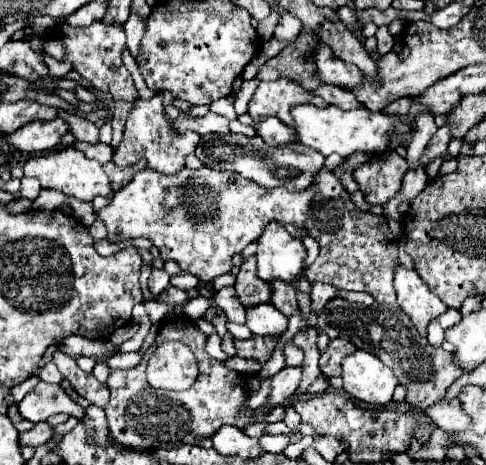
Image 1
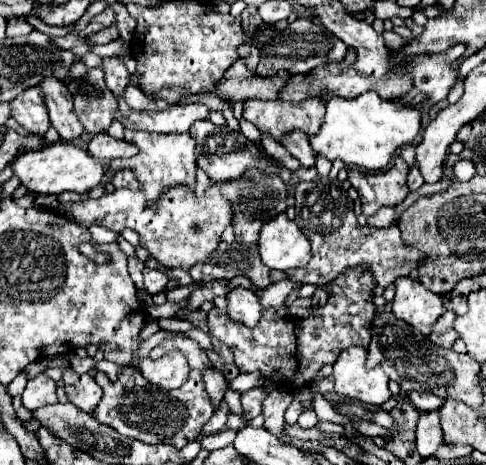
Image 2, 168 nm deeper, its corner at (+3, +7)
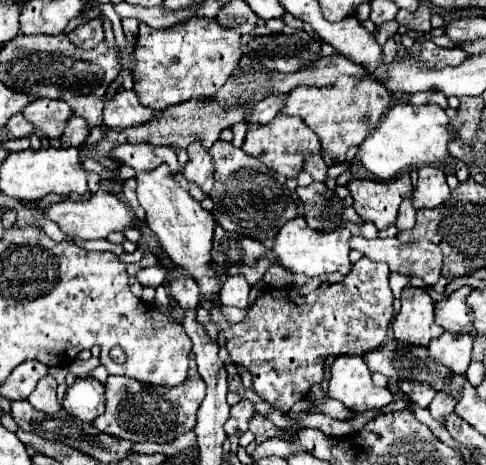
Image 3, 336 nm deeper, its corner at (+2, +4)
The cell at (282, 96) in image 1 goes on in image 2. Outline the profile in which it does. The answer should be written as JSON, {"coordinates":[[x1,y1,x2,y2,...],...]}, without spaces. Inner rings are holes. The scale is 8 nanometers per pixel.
{"coordinates":[[319,96,305,98,301,102,287,100,247,100,243,118,253,122,259,130,269,132,275,140,291,130,303,130,315,134,325,114,325,102]]}

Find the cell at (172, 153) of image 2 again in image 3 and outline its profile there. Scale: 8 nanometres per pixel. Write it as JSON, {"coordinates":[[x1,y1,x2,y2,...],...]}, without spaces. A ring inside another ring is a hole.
{"coordinates":[[166,165,150,171,138,173,138,201,146,209,146,223,158,235,162,249,170,255,170,259,182,267,196,283,202,287,202,303,214,301,220,293,220,275,212,269,212,235,214,235,214,215,204,211,198,201,194,201,188,191,184,191,176,181,174,173]]}

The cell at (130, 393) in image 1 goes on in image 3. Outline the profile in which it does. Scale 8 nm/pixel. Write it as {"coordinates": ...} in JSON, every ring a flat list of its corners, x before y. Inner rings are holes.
{"coordinates":[[190,363,188,379,178,387,154,387,142,385,130,377,108,377,106,381,106,411,94,419,94,427,100,433,130,439,170,443,178,435,192,431,196,425,196,411,204,399,204,383,198,375,196,363]]}

